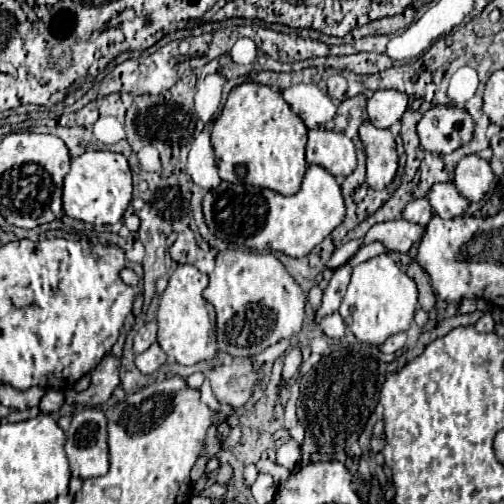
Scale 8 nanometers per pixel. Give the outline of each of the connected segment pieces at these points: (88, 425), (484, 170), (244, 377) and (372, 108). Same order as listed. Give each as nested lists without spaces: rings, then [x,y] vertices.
[[[83,408],[73,416],[67,430],[65,452],[73,476],[93,478],[109,470],[107,450],[107,418],[97,408]]]
[[[477,154],[465,156],[455,168],[455,186],[471,202],[479,202],[489,190],[491,182],[493,182],[491,166]]]
[[[249,358],[237,360],[231,366],[217,366],[209,372],[215,398],[229,406],[243,406],[251,398],[251,390],[257,378],[259,374],[253,370]]]
[[[377,90],[367,102],[367,116],[379,128],[389,128],[407,110],[407,94],[399,90]]]

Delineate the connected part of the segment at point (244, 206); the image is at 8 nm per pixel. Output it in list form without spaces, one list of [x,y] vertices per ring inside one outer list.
[[[311,164],[301,190],[293,196],[283,196],[279,192],[247,184],[221,182],[215,190],[207,192],[203,200],[203,214],[209,230],[225,242],[257,252],[271,250],[283,252],[291,258],[303,258],[343,222],[345,202],[335,176],[323,170],[323,166]]]

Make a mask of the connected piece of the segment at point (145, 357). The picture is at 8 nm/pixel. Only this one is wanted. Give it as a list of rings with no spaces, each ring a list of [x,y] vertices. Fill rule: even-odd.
[[[153,344],[149,350],[135,356],[135,366],[139,368],[141,374],[151,376],[153,372],[157,372],[165,364],[165,360],[167,360],[167,356],[163,354],[163,350],[157,344]]]

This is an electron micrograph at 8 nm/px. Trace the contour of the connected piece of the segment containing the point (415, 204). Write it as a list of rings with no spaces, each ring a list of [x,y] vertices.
[[[419,198],[419,200],[413,200],[405,206],[405,212],[403,212],[403,218],[413,222],[413,224],[419,224],[419,226],[427,226],[433,218],[433,210],[431,210],[431,204],[427,198]]]

